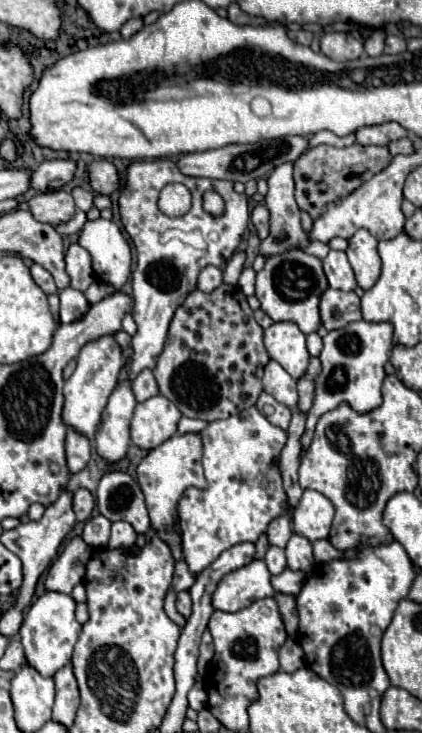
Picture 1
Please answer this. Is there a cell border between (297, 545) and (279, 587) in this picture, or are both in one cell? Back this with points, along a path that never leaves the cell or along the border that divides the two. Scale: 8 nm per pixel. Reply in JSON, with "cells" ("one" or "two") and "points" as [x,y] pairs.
{"cells":"two","points":[[287,568],[292,569],[292,571],[304,572],[308,575]]}

